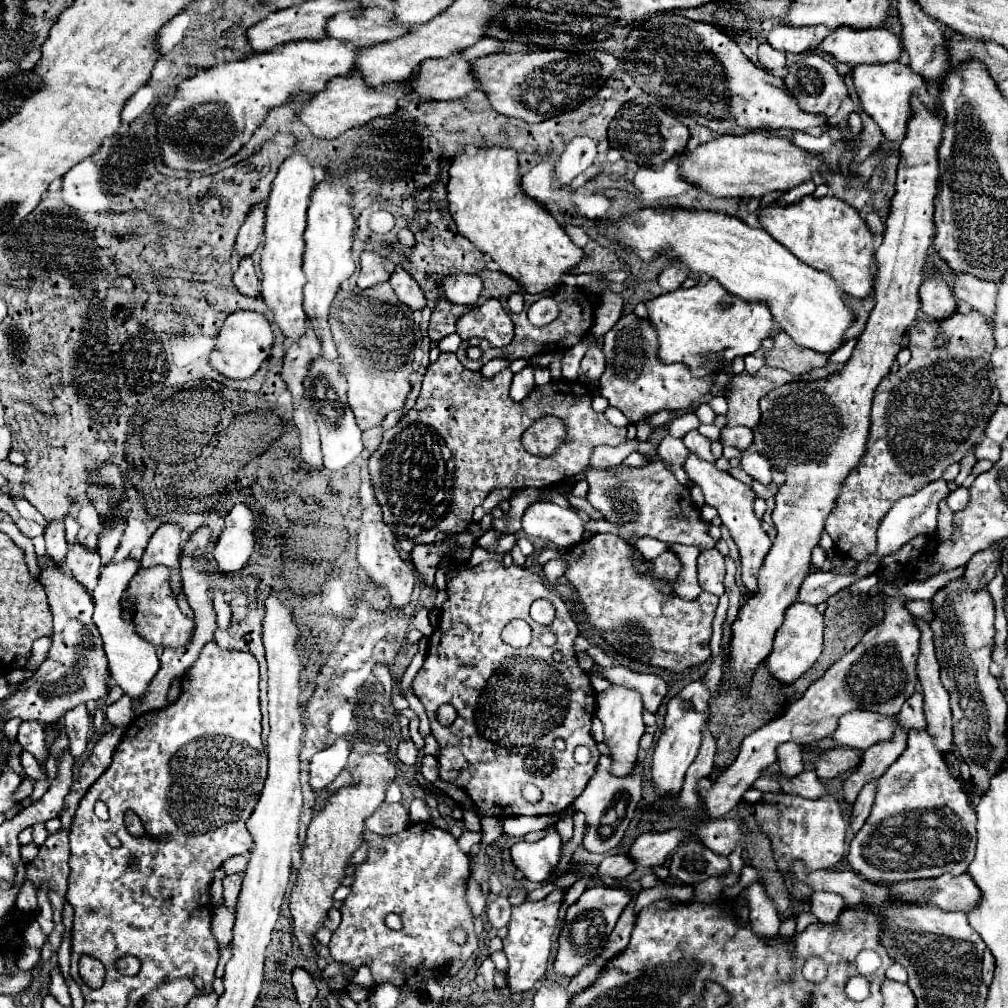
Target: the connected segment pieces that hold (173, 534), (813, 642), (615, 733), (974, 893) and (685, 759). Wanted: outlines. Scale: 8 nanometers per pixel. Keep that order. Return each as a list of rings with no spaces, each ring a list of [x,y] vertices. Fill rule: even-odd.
[[[164,522],[150,538],[144,556],[142,566],[150,568],[156,564],[164,564],[172,568],[174,572],[180,570],[178,556],[180,556],[180,544],[182,544],[182,528],[178,522]]]
[[[806,602],[790,604],[784,614],[784,624],[778,628],[774,636],[774,648],[766,658],[766,666],[774,674],[774,678],[790,684],[798,680],[806,670],[810,670],[822,652],[822,630],[824,630],[824,622],[816,606]]]
[[[610,684],[604,692],[596,694],[596,716],[602,720],[604,724],[604,742],[610,746],[612,750],[612,774],[630,774],[630,770],[636,764],[638,758],[638,742],[644,734],[644,720],[642,720],[642,712],[644,712],[644,702],[642,696],[626,686],[618,686],[618,684]]]
[[[942,874],[938,878],[906,880],[888,886],[890,892],[904,902],[930,902],[946,912],[970,912],[982,900],[982,890],[970,874]]]
[[[674,696],[668,702],[668,710],[664,716],[664,728],[658,738],[654,756],[652,756],[652,780],[656,784],[656,794],[670,794],[678,792],[684,782],[684,774],[688,766],[696,760],[698,748],[702,744],[702,730],[708,722],[708,712],[698,712],[696,708],[684,708],[684,700],[680,696]]]

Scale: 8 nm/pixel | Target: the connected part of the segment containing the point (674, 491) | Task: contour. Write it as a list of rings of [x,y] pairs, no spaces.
[[[654,462],[654,466],[646,468],[632,468],[626,464],[606,470],[590,468],[586,472],[586,482],[590,484],[586,496],[588,502],[602,512],[606,520],[620,524],[624,540],[634,536],[652,536],[666,544],[692,544],[700,550],[716,544],[708,534],[708,524],[700,520],[700,508],[690,500],[690,490],[678,484],[674,474],[666,470],[662,462]]]

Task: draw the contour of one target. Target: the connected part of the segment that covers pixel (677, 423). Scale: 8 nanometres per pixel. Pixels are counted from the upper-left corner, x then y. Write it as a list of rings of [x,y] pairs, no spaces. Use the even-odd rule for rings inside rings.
[[[686,412],[686,414],[682,414],[682,416],[678,416],[678,418],[674,418],[670,422],[670,434],[678,436],[678,438],[684,438],[686,432],[698,429],[699,426],[700,421],[696,418],[696,414],[694,412]]]

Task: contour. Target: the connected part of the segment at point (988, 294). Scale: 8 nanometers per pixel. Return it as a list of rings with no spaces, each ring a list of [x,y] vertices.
[[[956,274],[954,276],[954,292],[960,300],[968,302],[974,310],[978,310],[984,318],[988,318],[990,326],[994,328],[996,318],[996,298],[998,286],[994,282],[982,282],[978,278],[970,278],[970,274]]]

